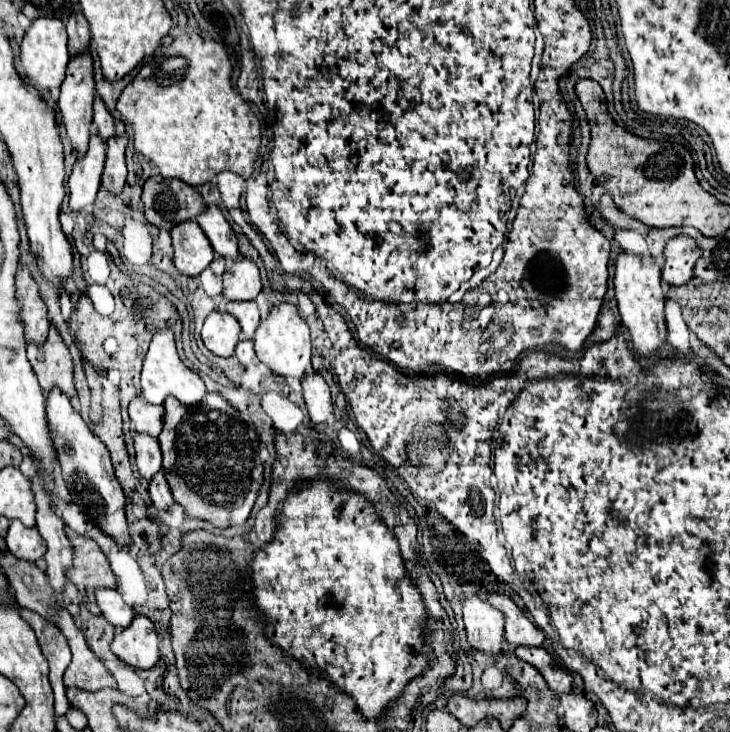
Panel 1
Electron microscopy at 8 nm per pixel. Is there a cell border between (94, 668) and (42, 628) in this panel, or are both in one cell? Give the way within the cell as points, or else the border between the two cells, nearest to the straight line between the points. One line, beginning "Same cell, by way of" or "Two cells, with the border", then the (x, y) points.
Two cells, with the border (52, 620), (53, 624), (61, 630), (62, 635), (67, 639), (71, 651), (71, 661), (63, 676), (63, 684), (66, 689)

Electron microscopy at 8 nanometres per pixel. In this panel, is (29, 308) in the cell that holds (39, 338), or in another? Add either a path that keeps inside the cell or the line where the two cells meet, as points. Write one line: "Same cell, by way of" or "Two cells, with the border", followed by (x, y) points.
Same cell, by way of (37, 336)

